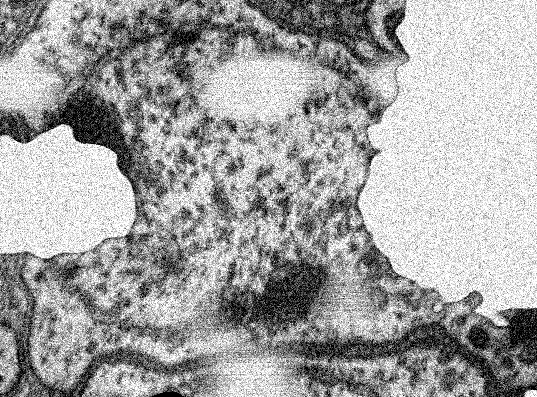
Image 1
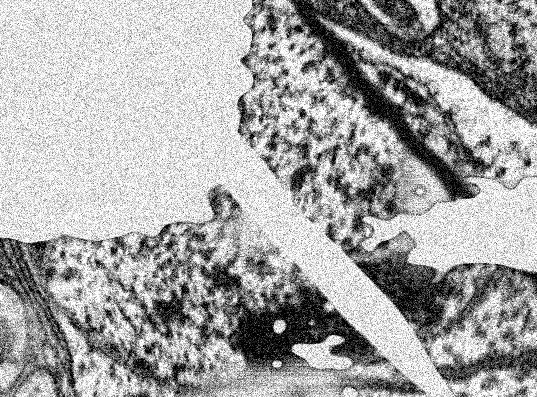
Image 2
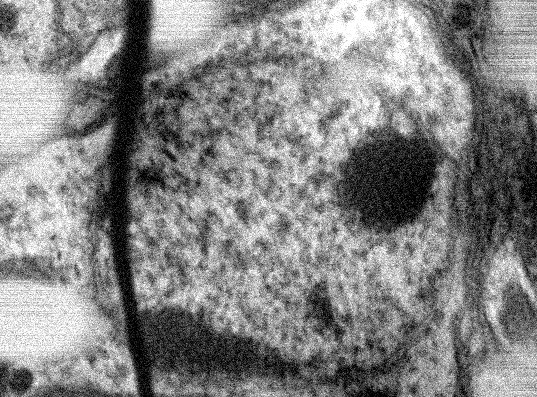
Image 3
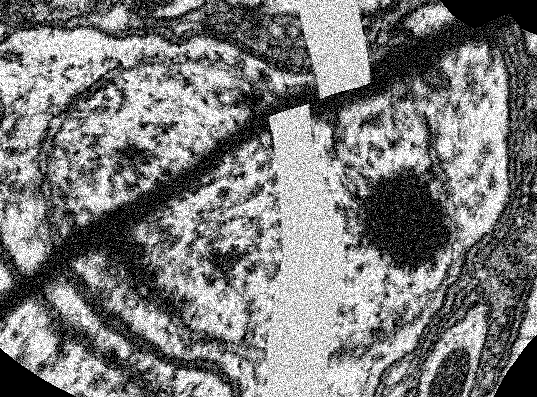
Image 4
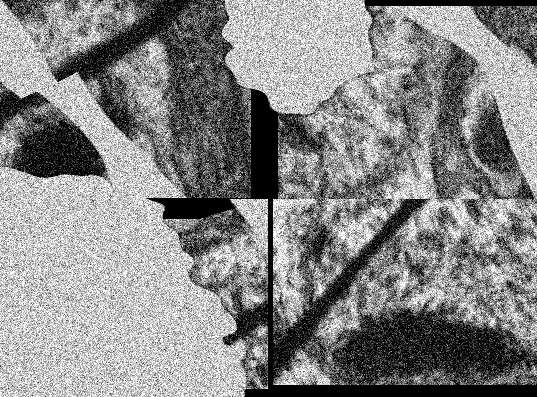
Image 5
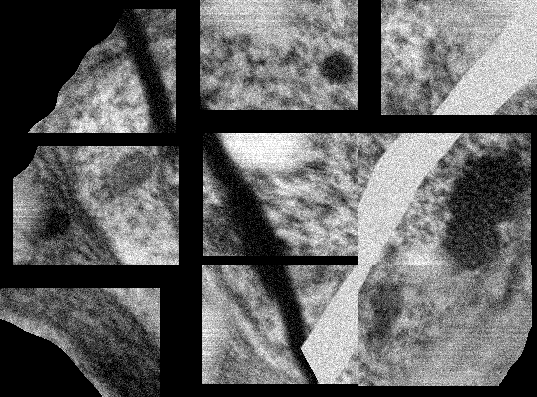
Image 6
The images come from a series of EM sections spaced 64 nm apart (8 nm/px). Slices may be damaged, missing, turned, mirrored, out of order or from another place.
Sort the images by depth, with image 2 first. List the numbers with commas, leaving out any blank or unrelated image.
2, 6, 5, 3, 4, 1

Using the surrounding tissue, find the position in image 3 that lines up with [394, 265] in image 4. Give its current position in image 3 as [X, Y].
[393, 228]

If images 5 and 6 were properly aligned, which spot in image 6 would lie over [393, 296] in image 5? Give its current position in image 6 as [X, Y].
[445, 167]

